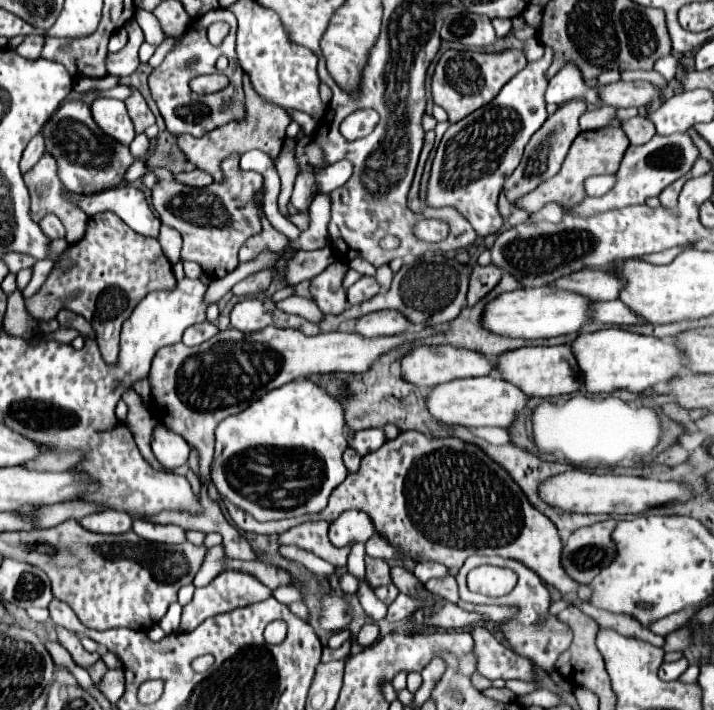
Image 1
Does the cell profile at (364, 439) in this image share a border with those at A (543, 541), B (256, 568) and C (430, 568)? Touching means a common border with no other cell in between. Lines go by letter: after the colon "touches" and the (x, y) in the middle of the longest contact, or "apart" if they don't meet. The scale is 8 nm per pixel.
A: touches (374, 450)
B: apart
C: apart

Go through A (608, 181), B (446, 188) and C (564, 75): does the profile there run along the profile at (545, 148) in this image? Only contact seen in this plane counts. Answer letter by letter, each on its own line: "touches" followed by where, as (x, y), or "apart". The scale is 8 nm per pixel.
A: apart
B: touches (523, 154)
C: touches (575, 99)

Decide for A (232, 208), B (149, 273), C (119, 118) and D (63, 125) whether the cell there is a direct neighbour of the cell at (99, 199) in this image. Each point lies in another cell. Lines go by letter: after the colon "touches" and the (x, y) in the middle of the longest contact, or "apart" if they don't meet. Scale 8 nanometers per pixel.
A: touches (154, 212)
B: touches (124, 222)
C: apart
D: touches (97, 192)

